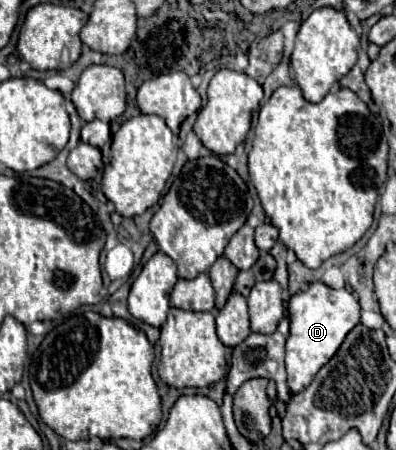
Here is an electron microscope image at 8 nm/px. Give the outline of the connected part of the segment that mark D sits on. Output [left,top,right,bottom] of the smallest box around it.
[286,281,360,393]

